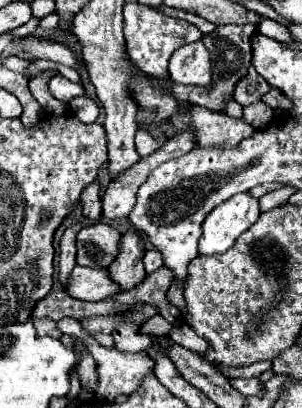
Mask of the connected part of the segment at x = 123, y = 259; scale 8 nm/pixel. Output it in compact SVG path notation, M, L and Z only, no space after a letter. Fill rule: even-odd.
M135 230L123 234L119 258L109 266L109 278L119 286L119 292L127 292L143 282L147 274L143 268L143 254L145 246L141 236Z

